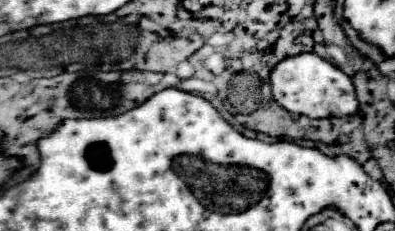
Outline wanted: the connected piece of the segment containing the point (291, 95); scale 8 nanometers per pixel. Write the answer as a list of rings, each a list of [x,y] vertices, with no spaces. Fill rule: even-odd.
[[[301,53],[281,61],[271,73],[271,91],[273,99],[281,107],[311,119],[353,117],[359,111],[359,101],[351,77],[315,53]]]

